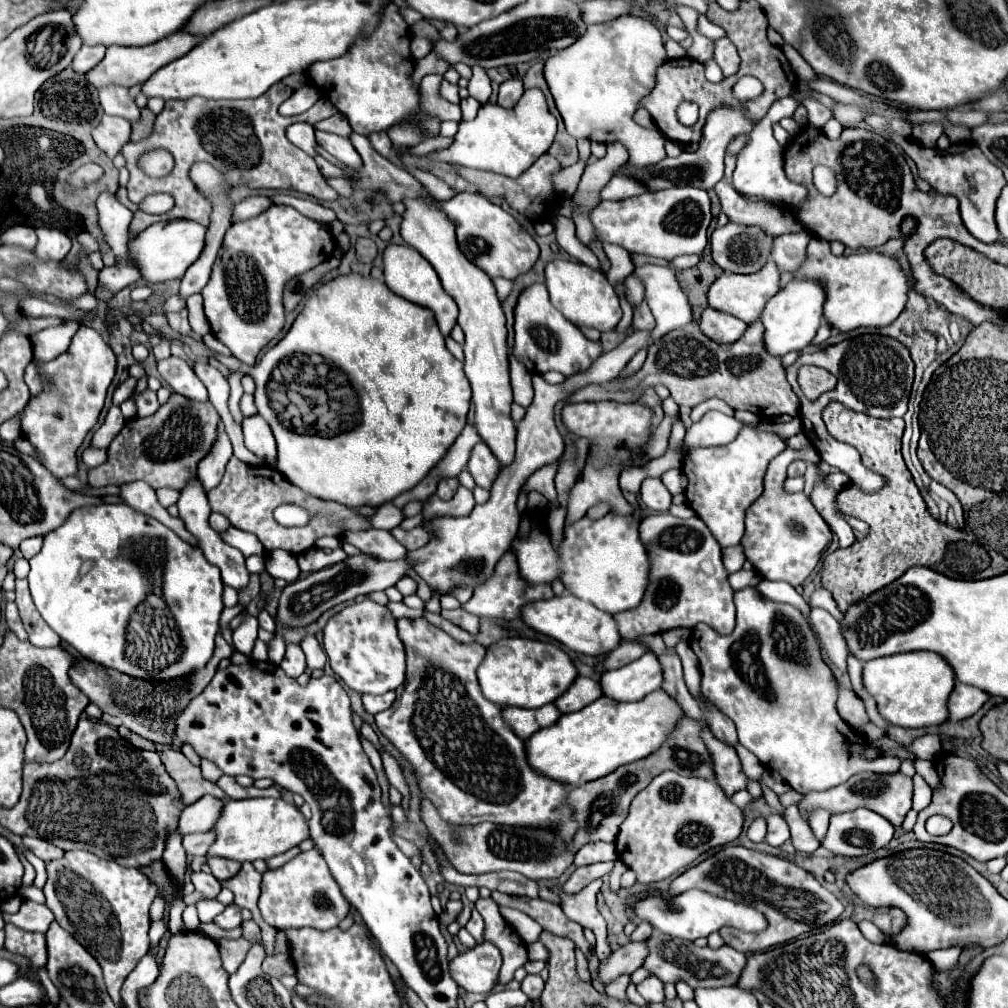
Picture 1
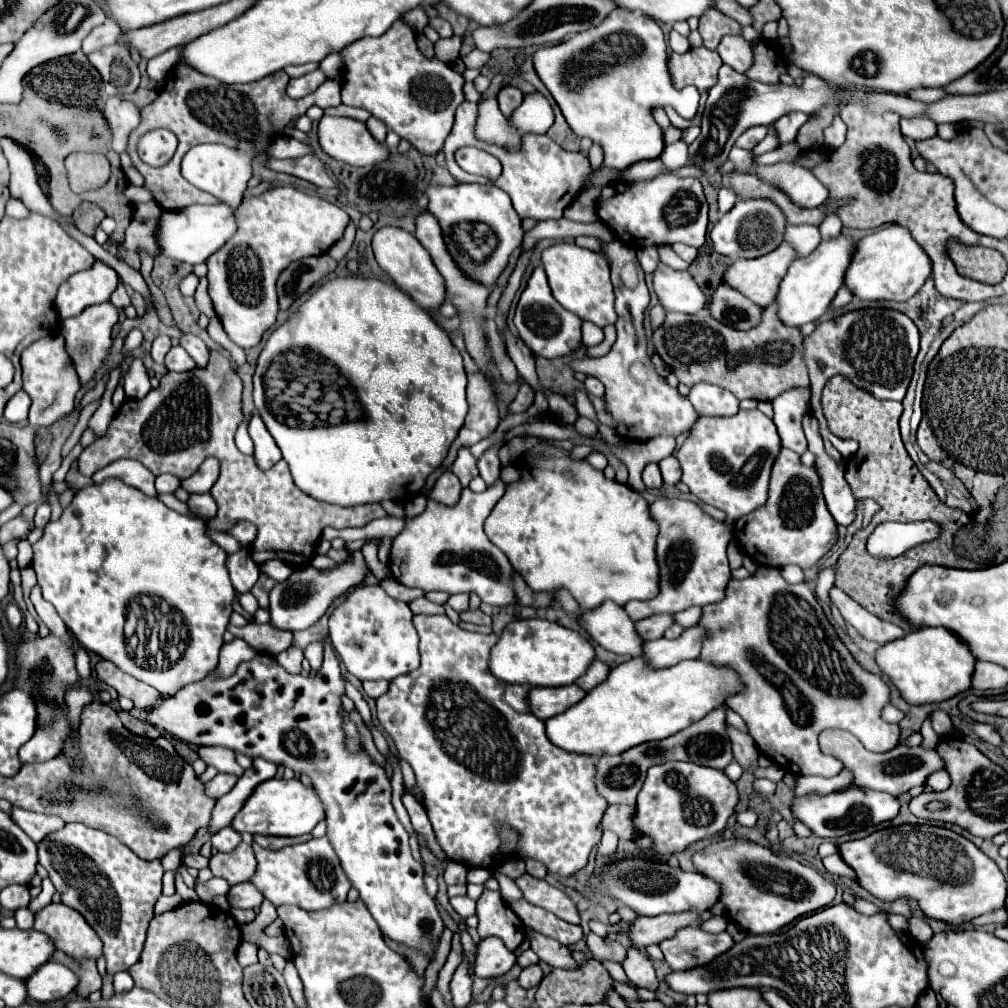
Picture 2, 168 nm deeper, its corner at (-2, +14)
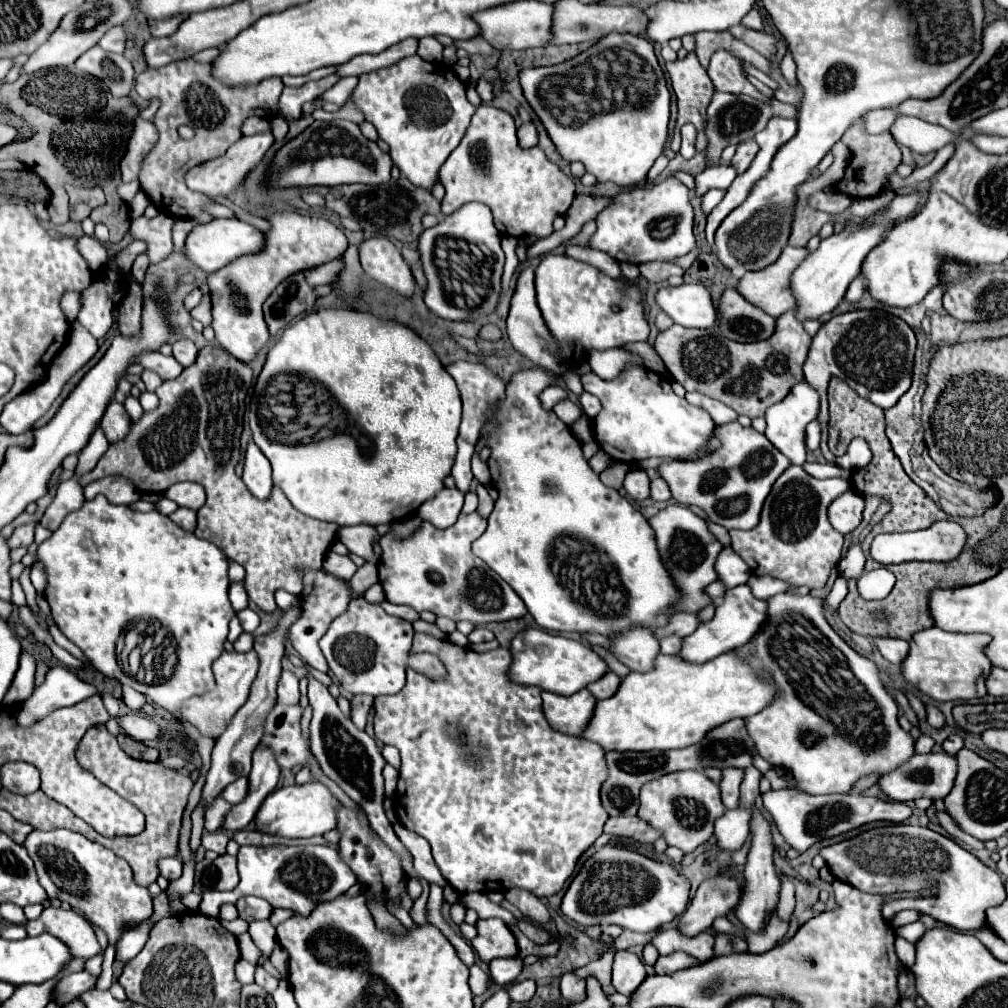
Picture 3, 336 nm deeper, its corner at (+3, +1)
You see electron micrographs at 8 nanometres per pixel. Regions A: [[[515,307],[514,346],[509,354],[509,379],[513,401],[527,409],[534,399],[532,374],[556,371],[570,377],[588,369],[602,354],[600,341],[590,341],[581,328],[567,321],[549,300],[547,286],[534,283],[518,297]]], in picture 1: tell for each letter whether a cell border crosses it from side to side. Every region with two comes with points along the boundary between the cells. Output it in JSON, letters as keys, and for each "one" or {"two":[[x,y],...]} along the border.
{"A":{"two":[[511,352],[521,363],[531,374]]}}

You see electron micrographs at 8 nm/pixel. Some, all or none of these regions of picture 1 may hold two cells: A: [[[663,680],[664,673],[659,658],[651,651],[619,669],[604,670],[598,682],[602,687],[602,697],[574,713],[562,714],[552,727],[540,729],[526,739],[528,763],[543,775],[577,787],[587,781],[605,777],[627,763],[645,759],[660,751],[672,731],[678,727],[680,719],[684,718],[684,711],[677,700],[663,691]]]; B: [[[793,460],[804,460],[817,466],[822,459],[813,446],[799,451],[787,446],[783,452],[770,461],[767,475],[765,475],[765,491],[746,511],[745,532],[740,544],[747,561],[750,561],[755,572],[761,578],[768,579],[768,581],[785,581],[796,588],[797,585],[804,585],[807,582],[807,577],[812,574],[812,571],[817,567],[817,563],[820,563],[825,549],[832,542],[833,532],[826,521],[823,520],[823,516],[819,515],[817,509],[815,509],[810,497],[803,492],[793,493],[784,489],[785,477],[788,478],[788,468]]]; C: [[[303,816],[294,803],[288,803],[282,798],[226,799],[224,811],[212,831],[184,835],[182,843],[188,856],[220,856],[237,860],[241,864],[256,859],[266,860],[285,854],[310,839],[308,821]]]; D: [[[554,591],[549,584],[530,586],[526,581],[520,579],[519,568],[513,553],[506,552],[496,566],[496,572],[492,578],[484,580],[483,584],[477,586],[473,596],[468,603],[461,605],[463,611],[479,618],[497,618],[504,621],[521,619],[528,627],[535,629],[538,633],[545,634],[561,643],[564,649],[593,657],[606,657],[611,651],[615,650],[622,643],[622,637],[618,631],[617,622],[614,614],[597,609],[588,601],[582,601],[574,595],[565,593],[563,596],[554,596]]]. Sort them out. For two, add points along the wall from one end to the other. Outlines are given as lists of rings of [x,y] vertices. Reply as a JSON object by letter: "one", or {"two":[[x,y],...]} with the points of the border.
{"A":{"two":[[661,689],[657,688],[643,698],[629,701],[617,700],[603,695]]},"B":"one","C":{"two":[[212,831],[215,833],[215,839],[208,848],[208,855]]},"D":{"two":[[554,596],[548,599],[529,602],[520,611],[520,618]]}}

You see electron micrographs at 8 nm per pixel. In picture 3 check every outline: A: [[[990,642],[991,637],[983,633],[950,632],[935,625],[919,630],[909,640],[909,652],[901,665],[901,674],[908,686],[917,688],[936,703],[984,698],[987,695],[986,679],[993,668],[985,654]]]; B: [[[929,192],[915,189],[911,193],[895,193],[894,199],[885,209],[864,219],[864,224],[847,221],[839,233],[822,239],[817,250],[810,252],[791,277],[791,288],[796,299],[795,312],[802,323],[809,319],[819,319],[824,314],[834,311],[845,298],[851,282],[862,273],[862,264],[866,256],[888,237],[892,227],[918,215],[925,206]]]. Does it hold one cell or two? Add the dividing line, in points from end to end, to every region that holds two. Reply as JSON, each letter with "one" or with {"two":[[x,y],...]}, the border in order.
{"A":"one","B":"one"}

